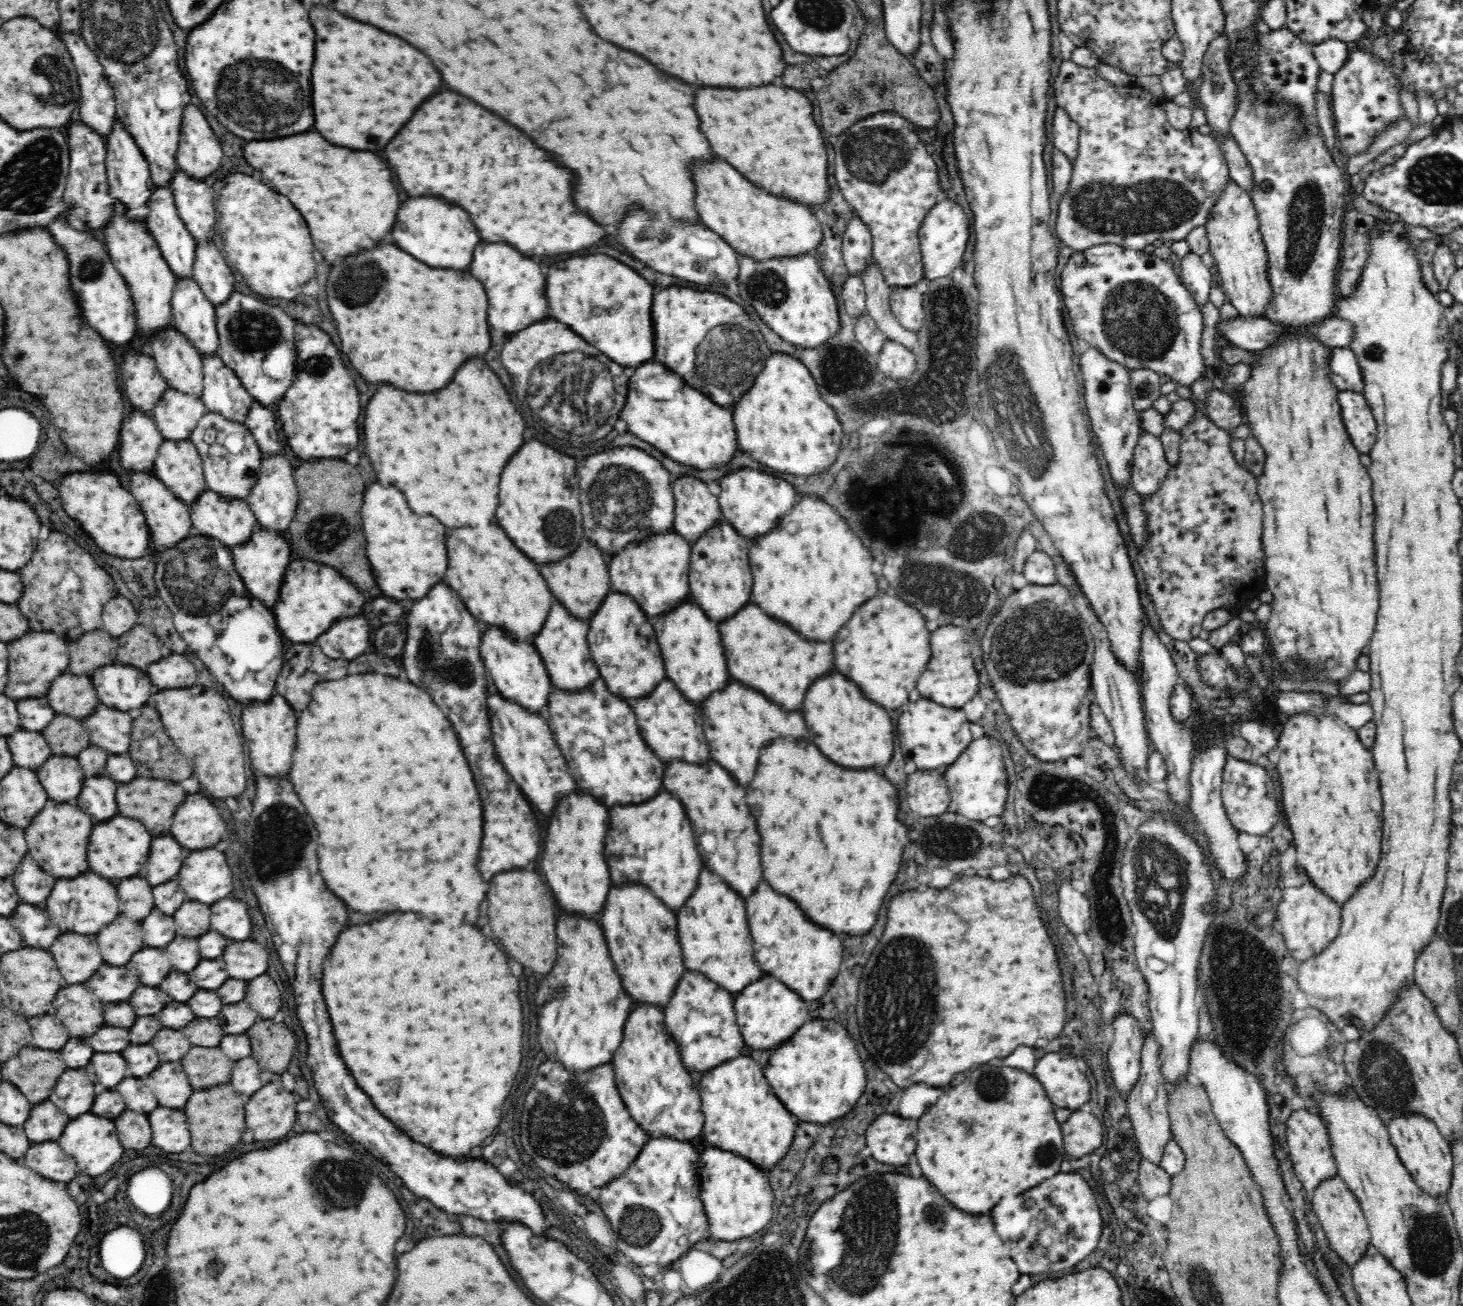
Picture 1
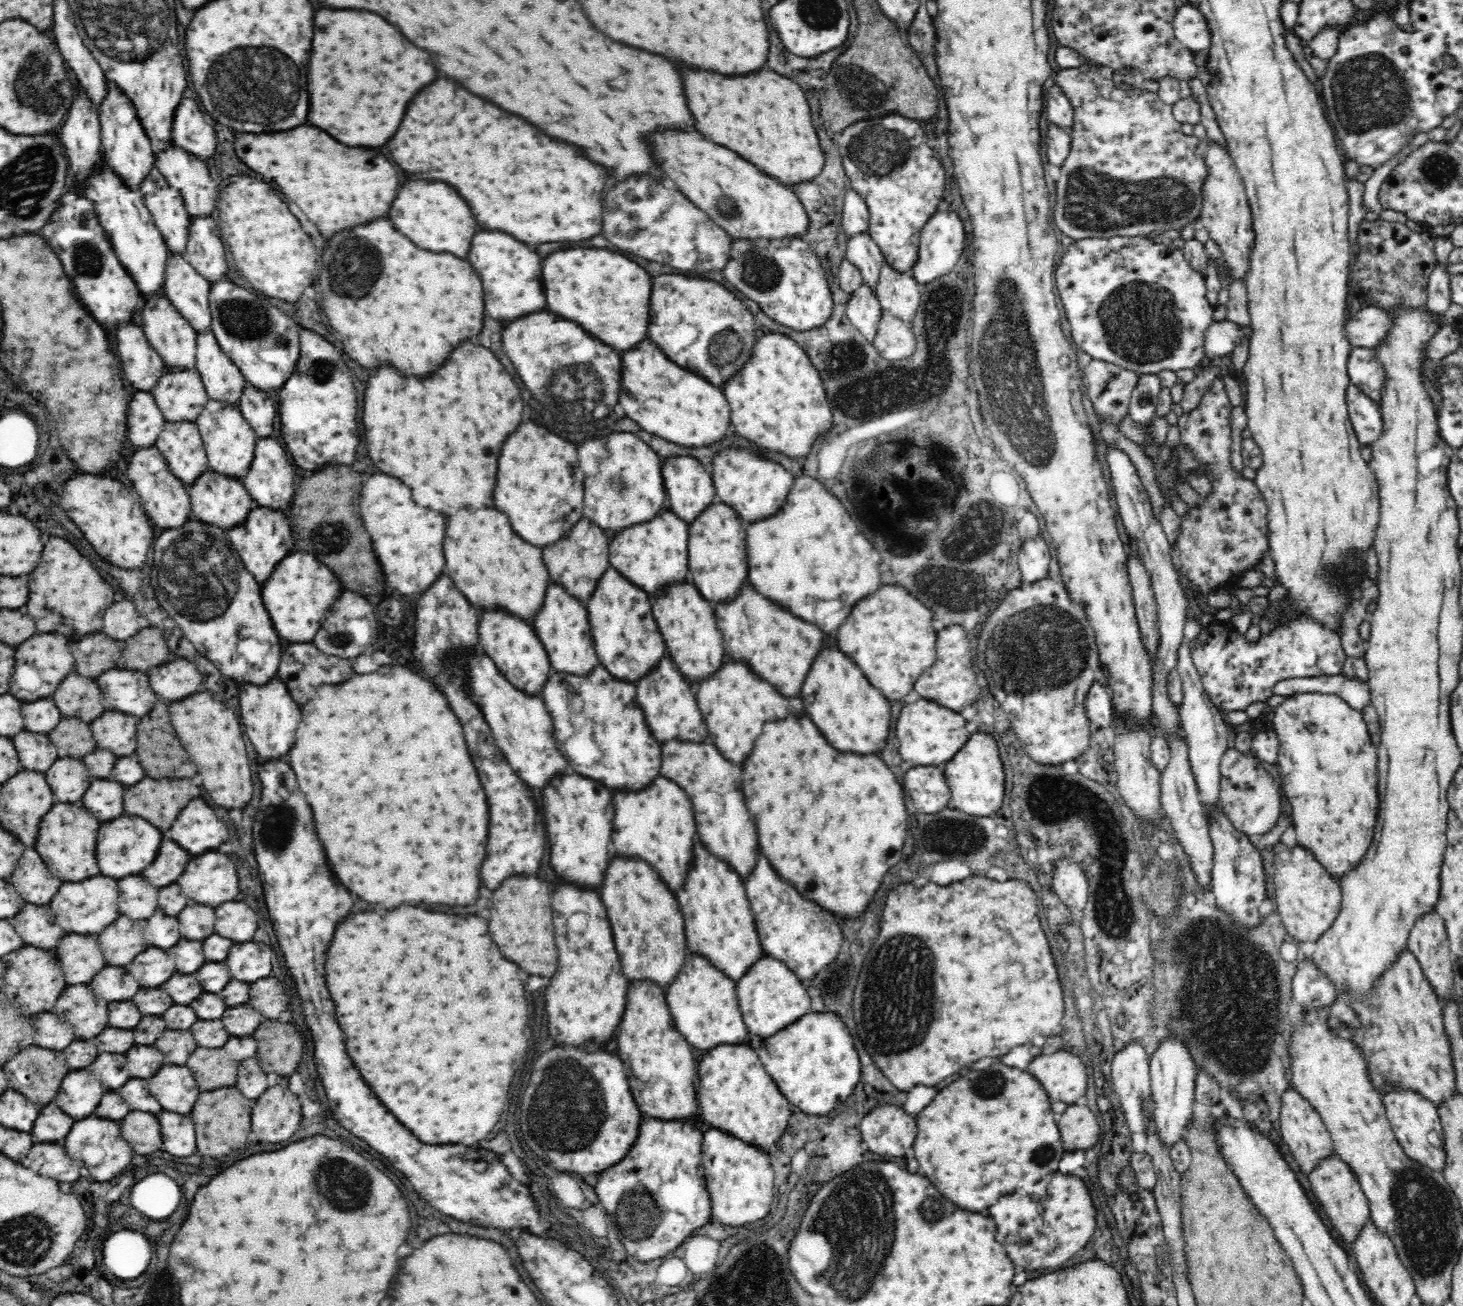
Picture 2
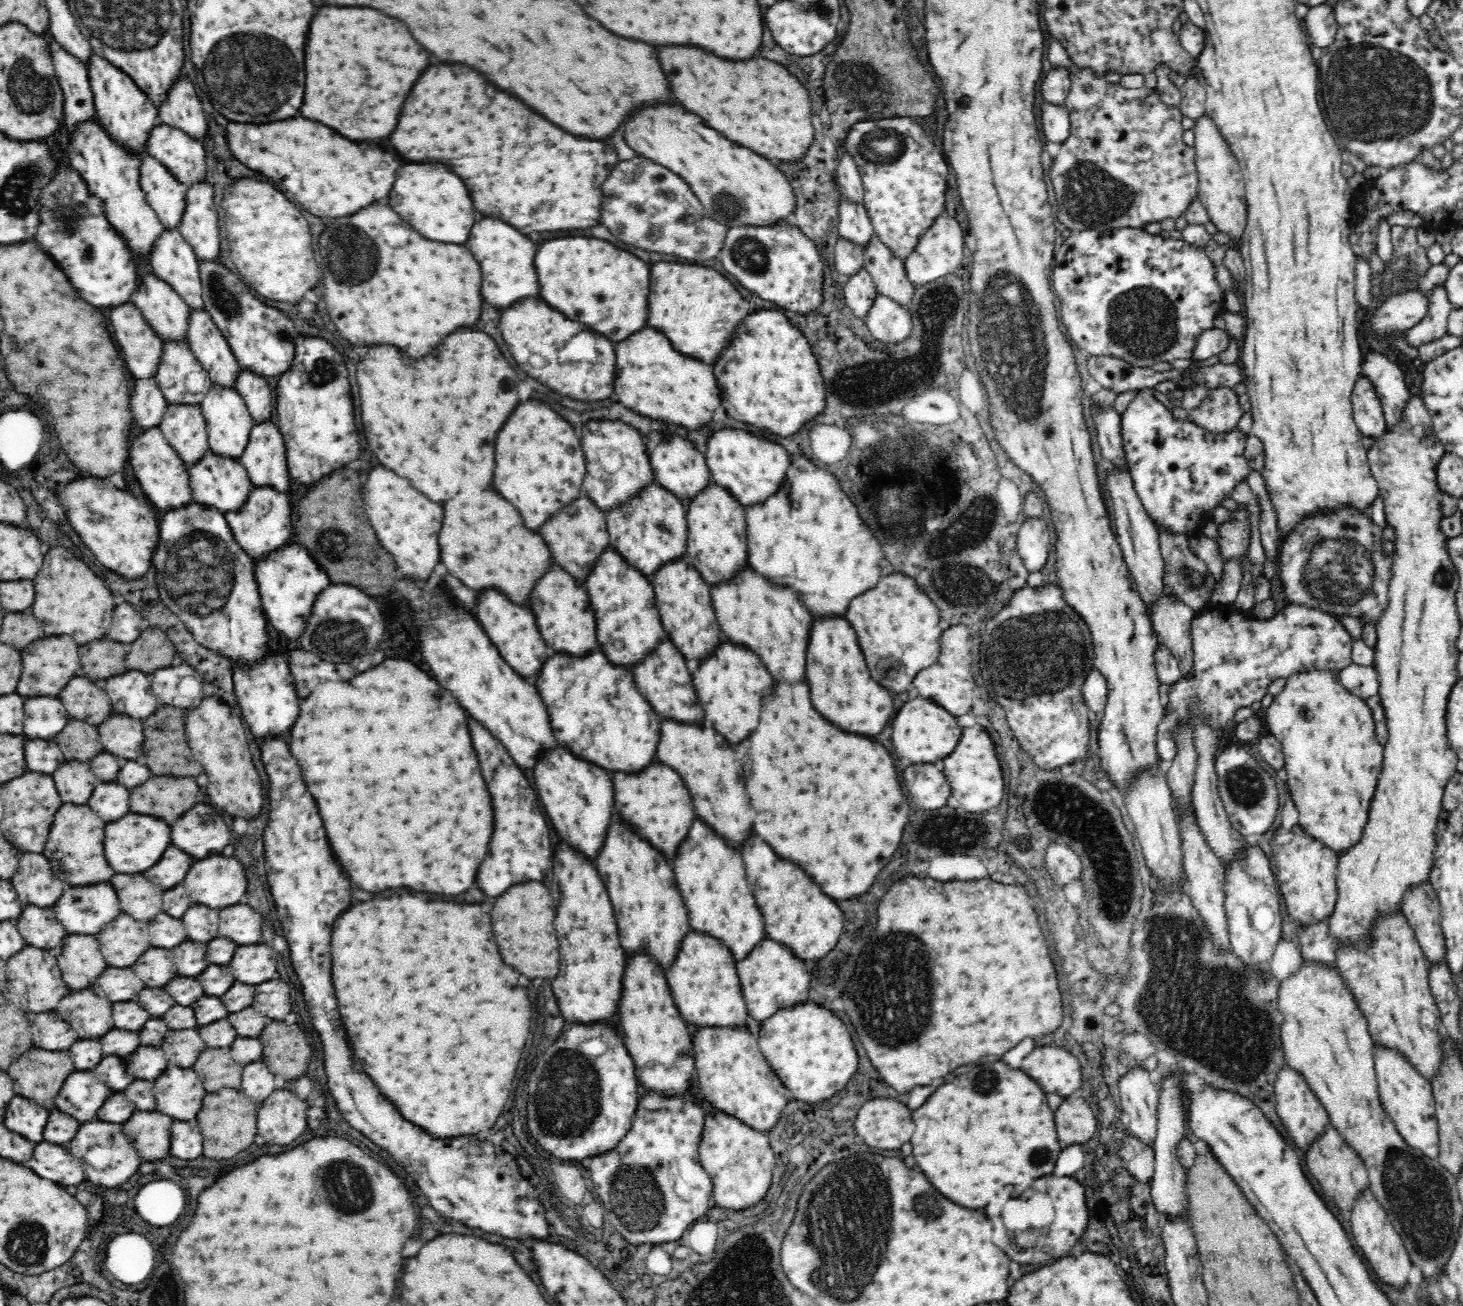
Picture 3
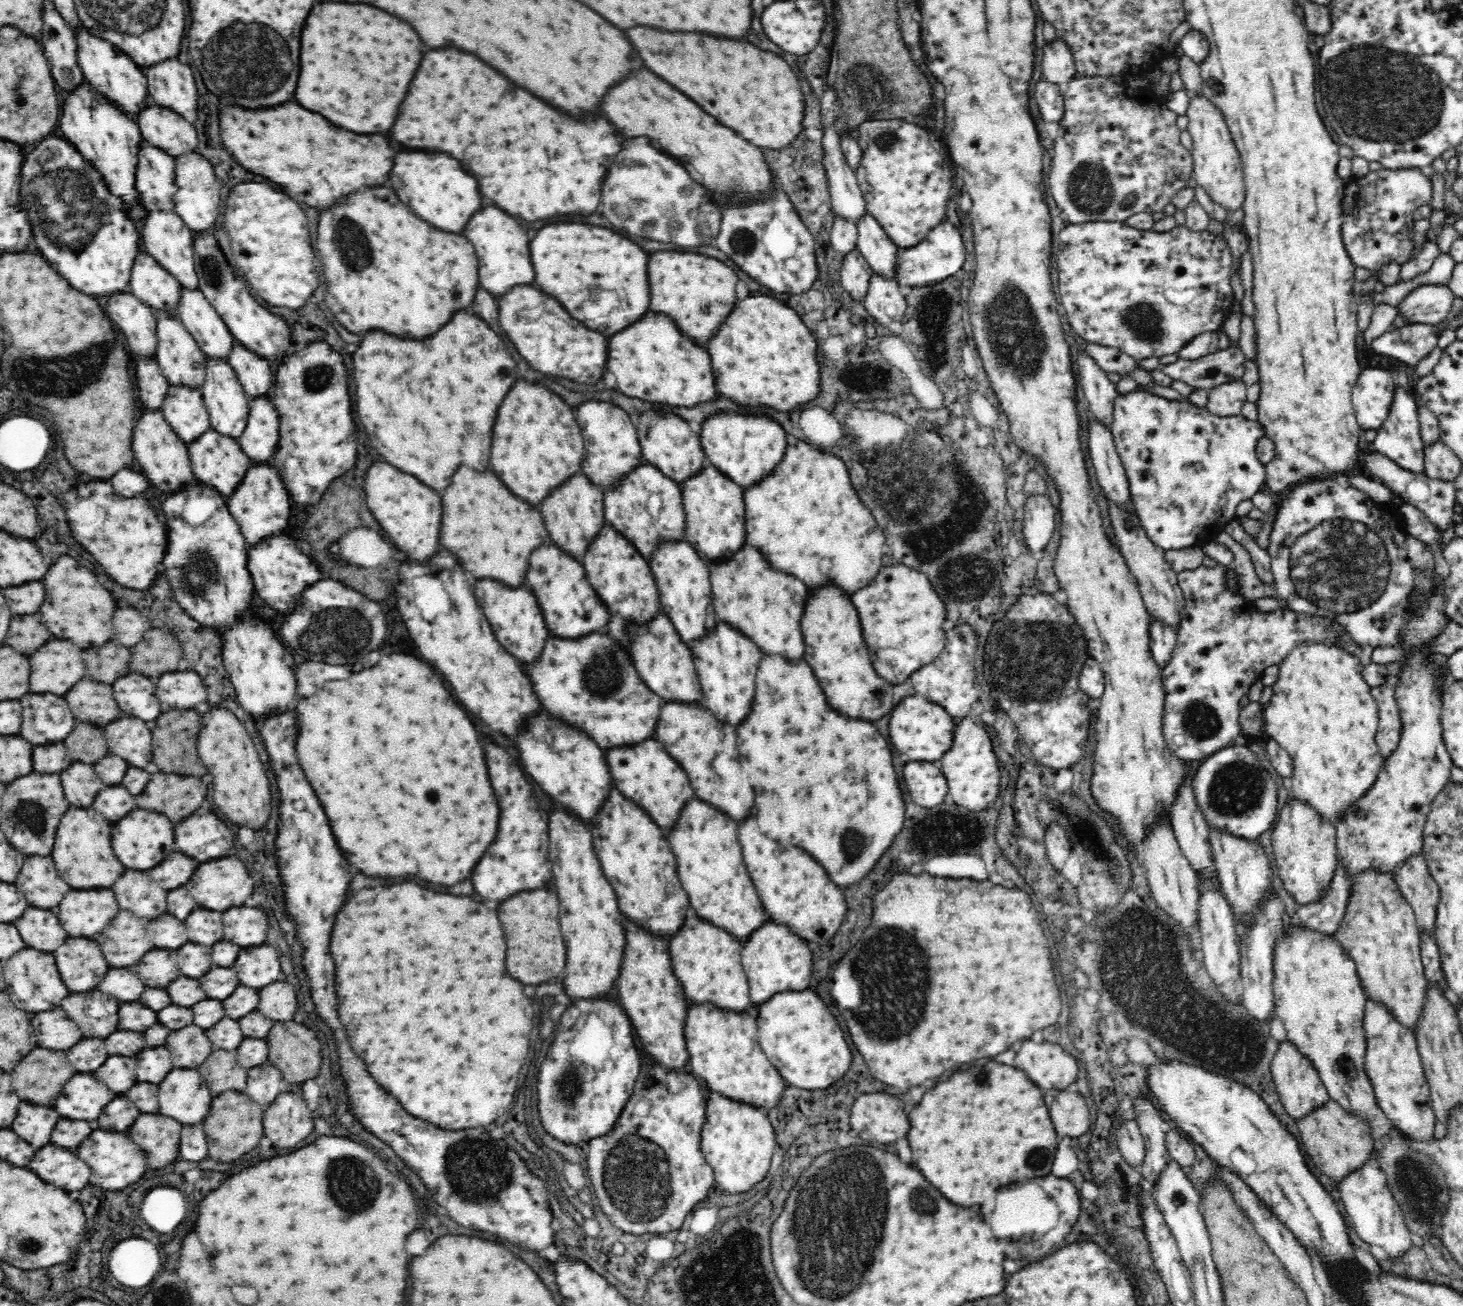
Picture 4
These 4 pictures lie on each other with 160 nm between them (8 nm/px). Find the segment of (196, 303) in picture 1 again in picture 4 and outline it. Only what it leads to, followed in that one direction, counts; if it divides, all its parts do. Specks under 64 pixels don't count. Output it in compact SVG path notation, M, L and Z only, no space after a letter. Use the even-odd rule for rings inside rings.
M151 211L142 226L142 245L148 255L152 256L162 268L176 277L184 289L198 289L199 278L195 271L192 231L175 211Z

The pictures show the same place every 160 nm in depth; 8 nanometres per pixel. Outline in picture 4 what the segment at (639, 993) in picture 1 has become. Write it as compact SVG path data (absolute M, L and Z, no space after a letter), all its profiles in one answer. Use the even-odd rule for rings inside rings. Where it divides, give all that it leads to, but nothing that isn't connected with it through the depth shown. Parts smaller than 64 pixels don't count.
M612 790L606 804L592 824L596 856L602 864L604 876L616 888L620 910L628 920L648 928L654 936L670 940L684 924L688 912L688 896L676 876L676 858L652 818L634 802L622 798L618 790Z

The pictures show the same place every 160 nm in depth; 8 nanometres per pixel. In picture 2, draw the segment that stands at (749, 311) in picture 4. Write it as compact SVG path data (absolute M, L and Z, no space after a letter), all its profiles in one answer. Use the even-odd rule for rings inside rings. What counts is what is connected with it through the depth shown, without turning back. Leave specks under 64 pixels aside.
M763 332L754 346L752 360L742 368L742 372L734 378L730 386L722 388L731 410L731 423L737 434L751 444L761 449L760 454L766 452L780 453L790 459L806 458L810 456L812 446L816 440L828 432L833 425L833 412L826 400L823 381L820 374L810 362L808 355L800 346L782 334Z

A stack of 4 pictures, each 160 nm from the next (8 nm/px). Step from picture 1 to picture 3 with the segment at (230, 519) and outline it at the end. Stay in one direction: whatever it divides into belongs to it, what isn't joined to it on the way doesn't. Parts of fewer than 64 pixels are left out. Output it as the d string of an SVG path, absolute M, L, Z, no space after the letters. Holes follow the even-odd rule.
M210 450L200 462L189 468L189 483L194 503L216 508L216 511L220 511L224 516L227 512L236 512L254 490L254 485L240 460L214 455Z

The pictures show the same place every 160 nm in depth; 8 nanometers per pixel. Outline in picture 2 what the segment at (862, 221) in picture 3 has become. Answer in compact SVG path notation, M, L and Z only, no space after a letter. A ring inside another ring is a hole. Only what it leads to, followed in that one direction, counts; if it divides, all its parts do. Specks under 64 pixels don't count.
M869 233L847 239L845 258L860 271L862 284L870 287L872 293L877 294L876 285L885 260L882 251Z

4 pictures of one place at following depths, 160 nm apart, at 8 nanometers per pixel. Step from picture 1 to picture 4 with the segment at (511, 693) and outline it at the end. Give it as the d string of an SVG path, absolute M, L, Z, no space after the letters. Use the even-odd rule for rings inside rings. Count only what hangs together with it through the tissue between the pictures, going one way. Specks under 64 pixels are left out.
M478 580L476 600L488 616L488 622L499 643L521 664L534 664L551 636L534 594L526 588L508 588L496 580Z

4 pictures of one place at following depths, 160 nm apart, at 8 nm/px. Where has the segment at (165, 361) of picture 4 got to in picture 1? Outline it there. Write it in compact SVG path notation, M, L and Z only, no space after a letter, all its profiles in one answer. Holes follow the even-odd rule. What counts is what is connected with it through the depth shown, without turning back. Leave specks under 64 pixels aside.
M167 388L154 407L152 417L163 441L183 441L189 438L206 412L202 399Z

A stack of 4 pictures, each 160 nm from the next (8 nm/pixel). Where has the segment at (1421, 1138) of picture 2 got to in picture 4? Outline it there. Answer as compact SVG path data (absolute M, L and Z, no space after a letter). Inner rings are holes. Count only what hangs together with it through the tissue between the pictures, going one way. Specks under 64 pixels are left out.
M1368 999L1365 1007L1367 1047L1364 1071L1372 1083L1377 1105L1407 1138L1418 1142L1431 1141L1435 1136L1435 1112L1417 1040L1404 1025L1388 1013L1384 1005Z

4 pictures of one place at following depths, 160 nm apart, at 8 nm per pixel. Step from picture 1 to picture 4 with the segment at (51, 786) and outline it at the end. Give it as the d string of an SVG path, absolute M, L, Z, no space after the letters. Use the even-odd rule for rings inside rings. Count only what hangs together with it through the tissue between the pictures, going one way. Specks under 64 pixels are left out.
M76 762L70 768L66 768L64 772L60 772L60 778L62 778L66 798L70 800L72 806L78 806L78 808L90 806L94 802L98 790L106 788L106 784L102 784L98 774L94 772L92 764Z

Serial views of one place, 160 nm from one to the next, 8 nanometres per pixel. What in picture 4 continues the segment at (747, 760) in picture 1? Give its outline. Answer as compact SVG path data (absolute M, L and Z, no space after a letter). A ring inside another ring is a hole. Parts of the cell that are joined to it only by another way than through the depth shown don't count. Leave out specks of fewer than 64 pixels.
M720 622L714 632L693 640L691 645L695 658L696 672L700 681L703 699L700 704L708 709L720 722L740 724L752 710L754 700L754 680L758 672L758 664L762 660L762 652L758 646L742 636L738 630Z

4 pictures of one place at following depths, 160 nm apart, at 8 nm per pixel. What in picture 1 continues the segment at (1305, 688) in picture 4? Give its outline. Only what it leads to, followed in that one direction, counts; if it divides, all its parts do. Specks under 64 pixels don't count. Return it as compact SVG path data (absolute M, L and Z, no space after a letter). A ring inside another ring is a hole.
M1330 713L1290 715L1277 744L1281 756L1274 768L1282 793L1285 822L1292 831L1298 867L1310 881L1340 907L1376 872L1382 858L1383 801L1371 749L1358 740L1357 731L1330 717Z

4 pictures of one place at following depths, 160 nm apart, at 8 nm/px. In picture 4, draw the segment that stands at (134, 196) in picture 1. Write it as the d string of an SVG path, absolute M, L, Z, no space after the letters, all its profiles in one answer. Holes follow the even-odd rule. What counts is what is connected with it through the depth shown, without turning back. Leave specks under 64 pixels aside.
M84 27L79 28L76 42L78 64L82 69L85 82L90 83L92 89L96 89L111 104L124 111L128 118L137 122L137 116L146 107L154 105L148 99L147 78L143 71L140 70L140 67L136 67L136 63L128 55L116 52L112 44L100 39L100 37L96 37L96 35L92 35L92 33L88 33Z

